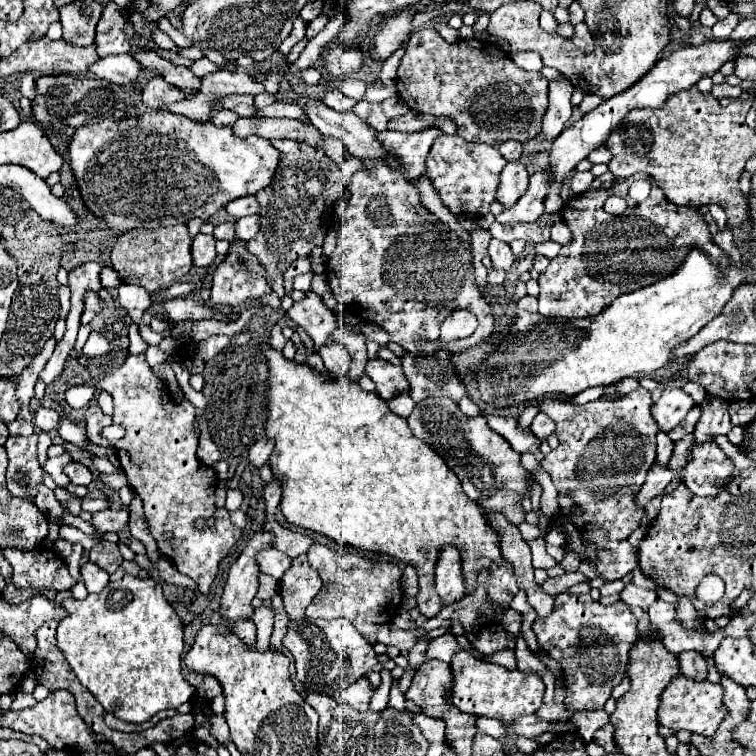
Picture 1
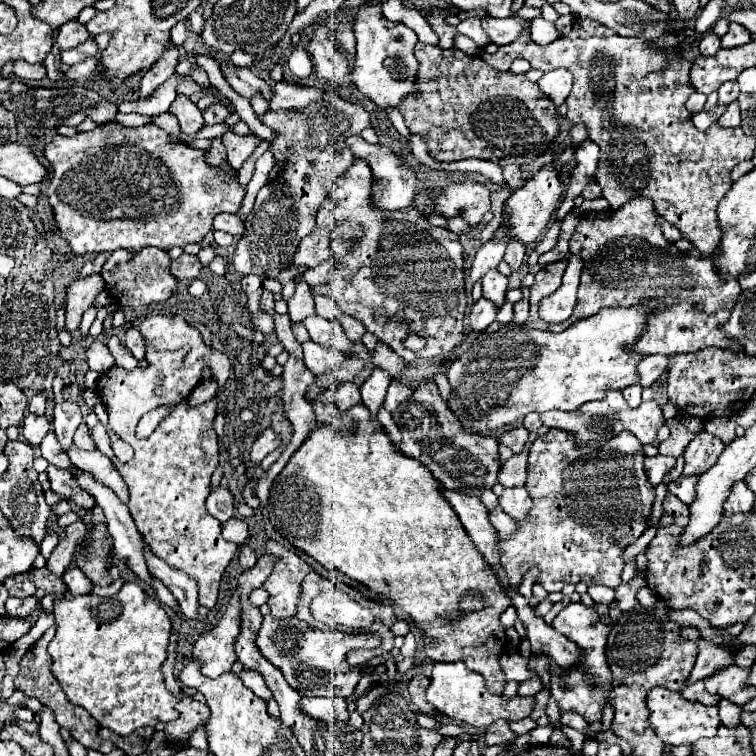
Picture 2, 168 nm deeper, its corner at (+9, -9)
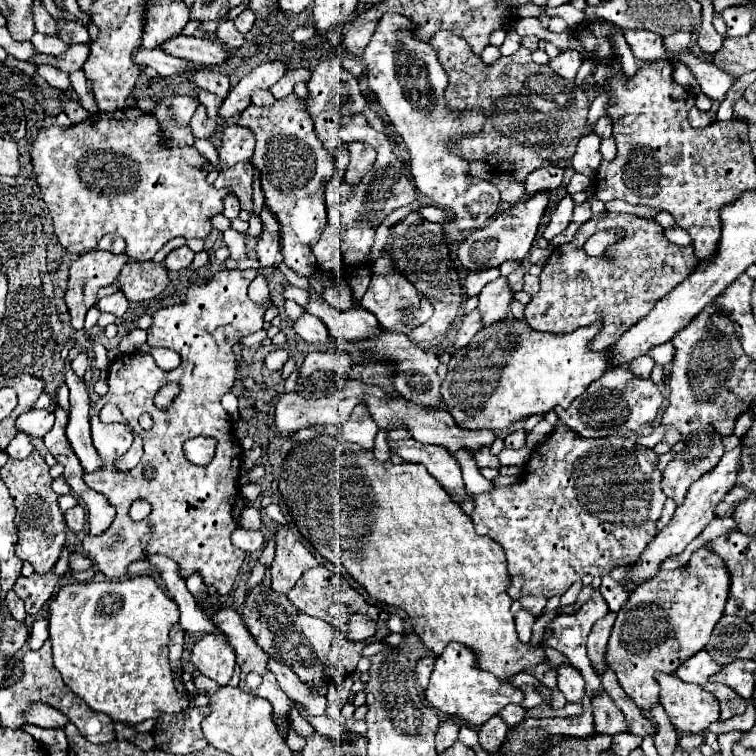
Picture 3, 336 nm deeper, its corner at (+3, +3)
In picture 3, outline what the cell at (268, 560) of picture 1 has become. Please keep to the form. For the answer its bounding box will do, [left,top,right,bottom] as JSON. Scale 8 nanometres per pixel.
[232,528,264,552]

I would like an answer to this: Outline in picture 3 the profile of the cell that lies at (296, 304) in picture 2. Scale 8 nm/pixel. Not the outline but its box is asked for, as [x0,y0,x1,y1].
[236,92,336,278]

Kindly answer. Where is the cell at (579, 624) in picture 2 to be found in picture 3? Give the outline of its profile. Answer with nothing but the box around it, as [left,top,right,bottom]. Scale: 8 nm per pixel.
[592,694,628,734]

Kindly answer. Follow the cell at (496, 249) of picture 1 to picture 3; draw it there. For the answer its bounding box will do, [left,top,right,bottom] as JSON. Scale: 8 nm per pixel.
[478,276,512,324]

